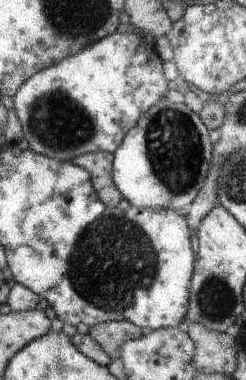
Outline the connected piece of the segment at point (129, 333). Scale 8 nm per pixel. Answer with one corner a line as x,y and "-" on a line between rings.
112,321
100,323
91,327
91,335
96,338
102,348
110,354
113,360
122,356
122,346
129,340
142,338
144,330
141,326
130,321

